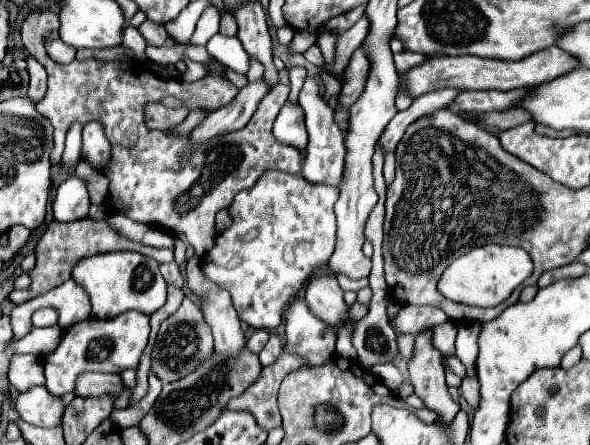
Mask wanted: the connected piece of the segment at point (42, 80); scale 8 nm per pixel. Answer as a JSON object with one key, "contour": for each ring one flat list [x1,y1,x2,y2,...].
{"contour":[[28,57,28,73,30,73,28,97,34,103,38,103,38,101,42,101,42,97,46,93,46,71,44,71,44,67,36,59]]}

